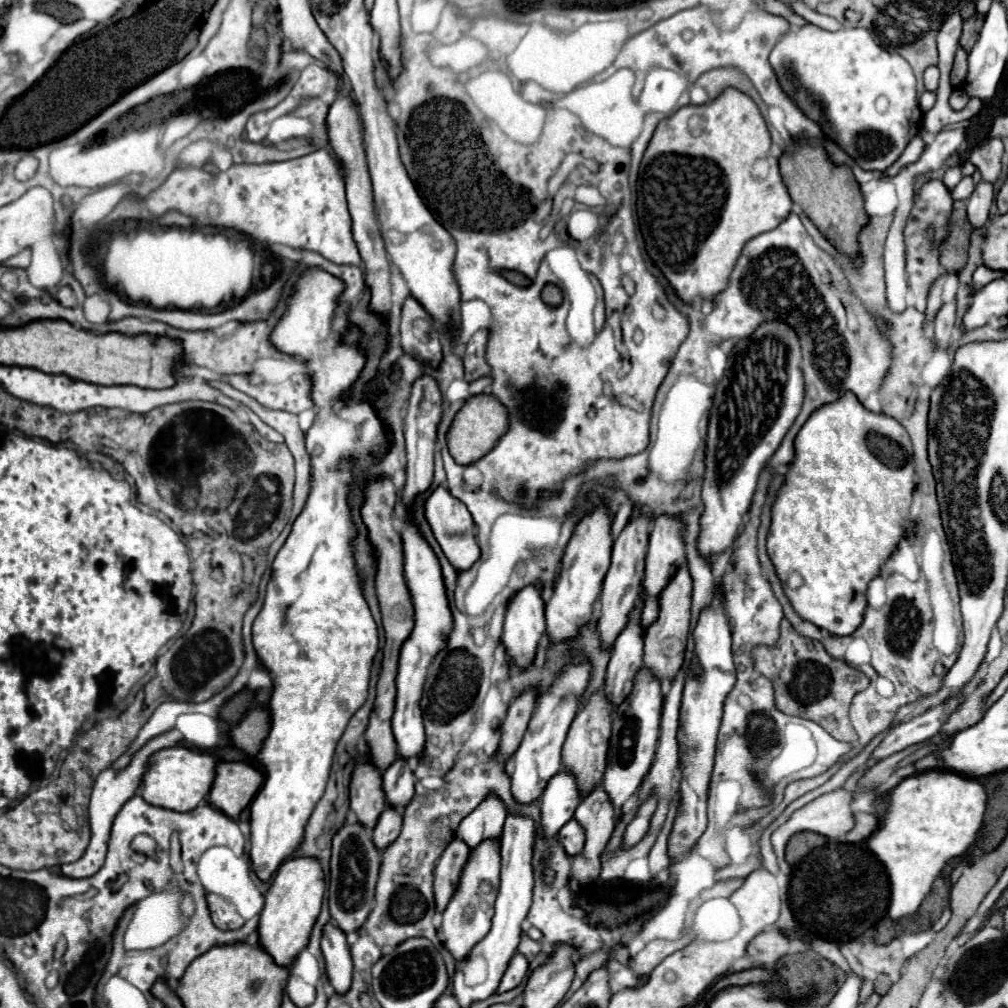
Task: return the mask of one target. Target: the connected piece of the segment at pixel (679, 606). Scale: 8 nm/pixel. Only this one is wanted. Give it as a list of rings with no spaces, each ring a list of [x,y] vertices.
[[[687,565],[679,567],[675,577],[665,585],[659,593],[659,617],[645,629],[645,657],[643,663],[649,667],[659,679],[671,679],[681,669],[685,661],[685,643],[689,633],[689,609],[691,609],[691,593],[693,593],[693,579]]]

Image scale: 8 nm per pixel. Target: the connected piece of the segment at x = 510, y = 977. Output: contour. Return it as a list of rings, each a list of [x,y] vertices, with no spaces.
[[[515,953],[513,959],[509,961],[509,967],[507,967],[507,971],[505,971],[505,975],[503,975],[501,985],[499,985],[497,991],[503,993],[503,991],[509,991],[509,989],[517,987],[523,981],[523,977],[527,975],[527,967],[529,967],[527,957],[521,955],[521,953]]]

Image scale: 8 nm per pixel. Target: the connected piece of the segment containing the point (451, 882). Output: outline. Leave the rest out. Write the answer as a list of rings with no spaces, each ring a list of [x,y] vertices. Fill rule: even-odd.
[[[455,837],[447,849],[443,851],[443,855],[439,857],[439,863],[435,867],[435,901],[437,901],[437,909],[443,911],[451,899],[451,895],[457,889],[463,865],[467,863],[469,857],[469,847],[463,839]]]

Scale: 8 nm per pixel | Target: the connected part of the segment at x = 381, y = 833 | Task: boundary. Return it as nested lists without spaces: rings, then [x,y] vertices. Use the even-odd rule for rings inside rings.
[[[387,807],[379,815],[377,825],[373,829],[373,843],[377,843],[377,847],[381,847],[381,851],[383,851],[401,833],[401,823],[403,823],[401,811],[397,807]]]

